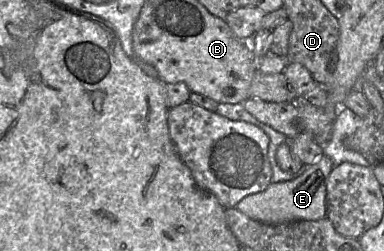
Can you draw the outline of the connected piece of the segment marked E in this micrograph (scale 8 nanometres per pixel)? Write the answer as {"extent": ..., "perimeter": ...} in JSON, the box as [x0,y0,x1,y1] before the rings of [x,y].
{"extent":[235,155,333,225],"perimeter":[[[322,155],[295,179],[270,183],[265,190],[244,197],[235,207],[249,218],[269,225],[322,219],[326,217],[326,180],[333,168],[332,160]]]}

